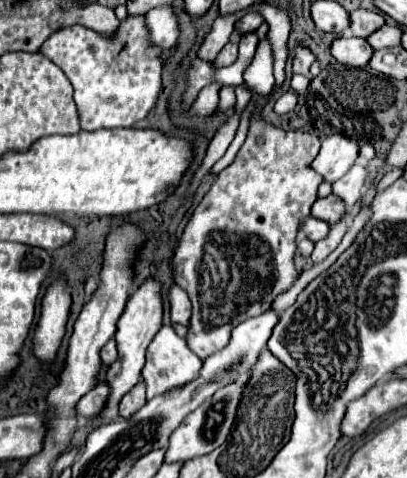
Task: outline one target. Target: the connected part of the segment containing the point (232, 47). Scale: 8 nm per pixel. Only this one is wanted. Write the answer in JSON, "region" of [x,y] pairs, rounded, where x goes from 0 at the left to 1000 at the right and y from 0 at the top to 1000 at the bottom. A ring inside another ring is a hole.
{"region":[[[575,59],[560,92],[541,107],[531,123],[521,130],[526,142],[558,140],[572,134],[585,117],[585,96],[592,84],[587,65]]]}

